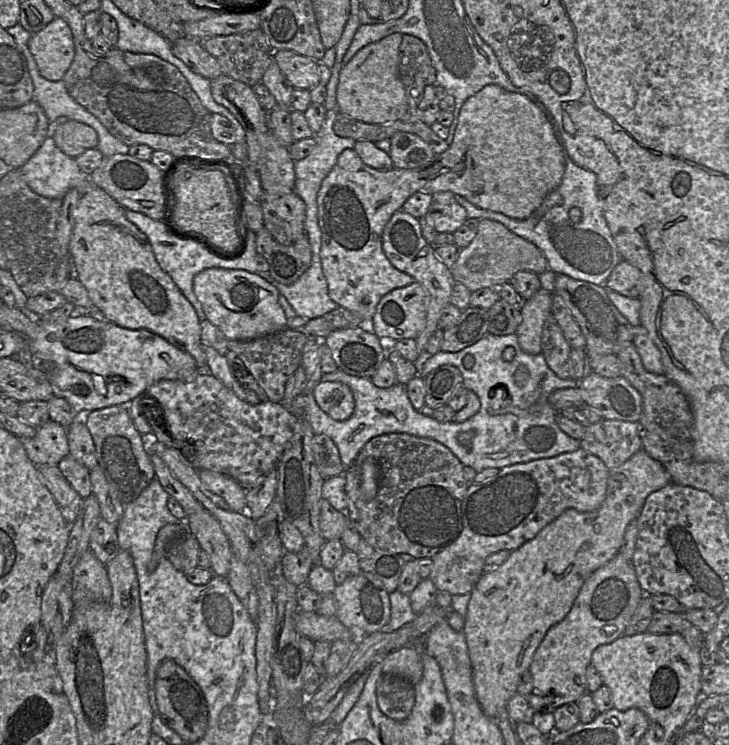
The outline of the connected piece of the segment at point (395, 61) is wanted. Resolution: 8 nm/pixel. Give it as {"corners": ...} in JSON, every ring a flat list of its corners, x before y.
{"corners":[[393,33,370,43,343,65,336,90,339,111,370,124,390,123,403,117,407,111,407,96,398,70,402,36,401,33]]}

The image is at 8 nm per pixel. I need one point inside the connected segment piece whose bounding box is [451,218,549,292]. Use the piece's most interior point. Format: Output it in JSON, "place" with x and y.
{"place":[505,253]}

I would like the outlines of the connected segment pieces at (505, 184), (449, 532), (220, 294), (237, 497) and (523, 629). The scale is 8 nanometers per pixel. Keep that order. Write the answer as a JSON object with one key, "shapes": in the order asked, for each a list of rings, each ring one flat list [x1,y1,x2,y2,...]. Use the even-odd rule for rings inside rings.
{"shapes":[[[495,84,484,86,481,90,470,96,463,103,459,112,458,123,454,133,453,142,443,153,436,154,435,159,429,166,425,167,424,169,400,169,394,167,387,171,380,171,366,165,354,149,343,150,338,156,336,164,327,175,327,177,323,180,317,195,318,225,321,231,320,258,322,271,328,285,329,297,337,305,339,305,339,307,346,308,360,316,364,320,364,323,370,323,373,315,375,314,377,304,384,295,396,288,402,288,415,282,413,277,396,269,388,260,382,249,382,234,386,224,389,222,394,213,402,210,402,206,405,201,414,193,427,192,434,194,436,192,450,191,454,194,463,196,470,203,480,207,481,209,502,213,510,218,522,220,528,218,535,210,537,210,544,202,548,194,560,185,564,175,564,170,565,160,562,154,562,139,560,137,556,123,549,111,542,111,535,102,523,94,507,91]],[[389,433,370,439,354,462,346,467,346,515,350,525,372,546,391,553,411,555,414,559,432,558,450,545,462,529,462,501,468,489,462,462,443,444,430,438,406,433],[367,458,375,459,380,467,378,491,374,499,365,501,360,491,361,466]],[[208,268,193,279,193,292,200,302,206,320,216,326,228,340,253,340,285,329,288,319,279,304,278,290,258,274,245,270]],[[198,470,204,487,212,494,220,497,227,507,234,512,246,511,246,492,234,479,210,470]],[[641,448,623,464,609,470,606,495,603,502,596,510,590,512,580,512,574,508,566,509,556,519,554,519,551,523,546,525,533,539,527,541,518,549,511,551,507,560,496,570,486,572,481,575,480,579,478,580,478,582,476,583,476,585,470,593,470,600,467,606,467,613,464,617,464,626,462,632,465,636,468,647,468,654,472,666,472,680,476,693,476,698,481,706,483,713,487,717,496,720,500,712,507,708,508,702,517,693,517,688,520,683,522,674,529,669,535,651,543,641,547,631,552,626,562,621,569,613,585,580,595,570,606,564,616,554,619,553,619,549,623,542,626,528,631,521,638,518,647,496,650,493,666,486,669,483,671,483,671,478,668,472,665,470,664,466,657,460,653,459,649,454,647,454,647,452,645,452]]]}

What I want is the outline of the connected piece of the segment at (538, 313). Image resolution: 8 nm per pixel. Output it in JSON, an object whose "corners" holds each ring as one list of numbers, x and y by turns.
{"corners":[[538,290,521,309,521,323,516,330,520,347,526,353,542,352,541,337,546,319,551,315,553,292]]}

